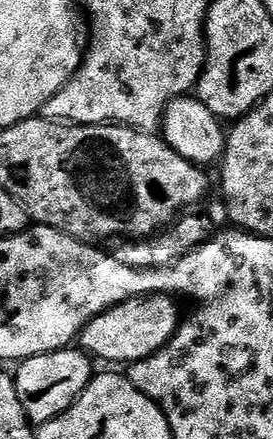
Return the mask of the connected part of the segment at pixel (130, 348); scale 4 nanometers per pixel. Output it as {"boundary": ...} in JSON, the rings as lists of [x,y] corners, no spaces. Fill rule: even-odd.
{"boundary":[[[162,293],[153,295],[138,295],[136,299],[127,299],[118,303],[105,313],[93,317],[83,327],[81,336],[82,350],[91,356],[92,360],[104,359],[107,363],[123,363],[130,365],[156,355],[179,329],[181,314],[174,298]]]}

